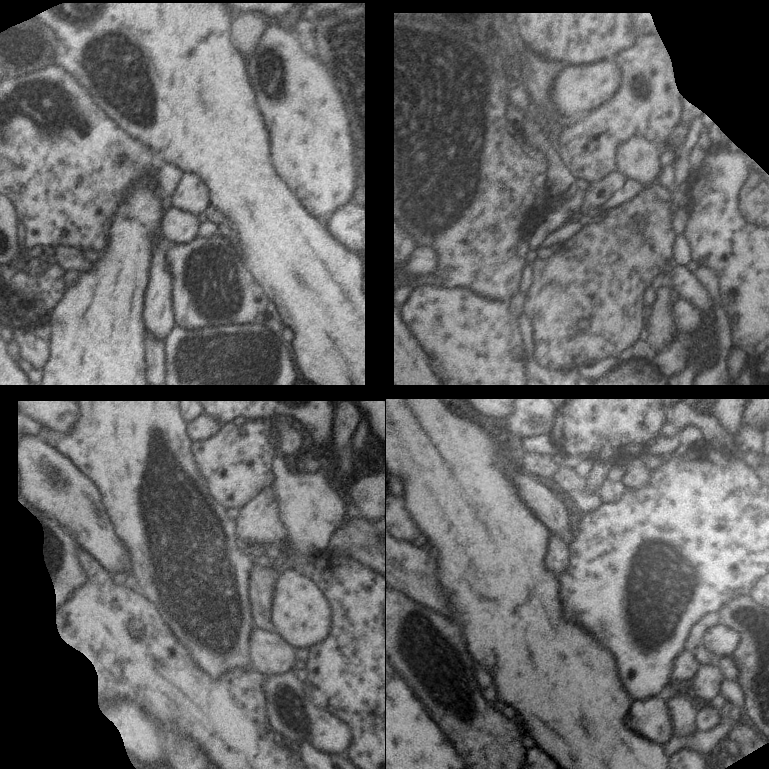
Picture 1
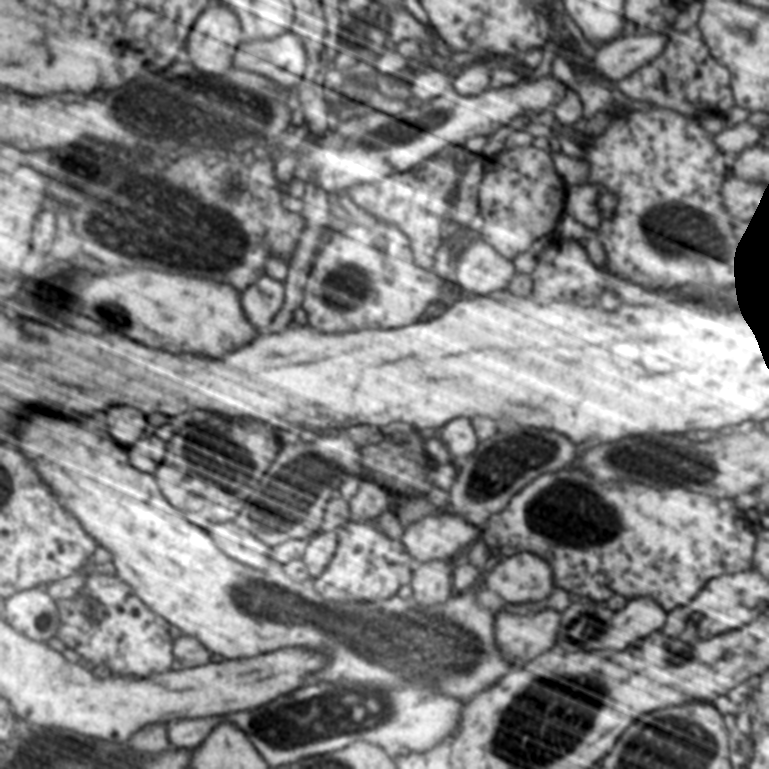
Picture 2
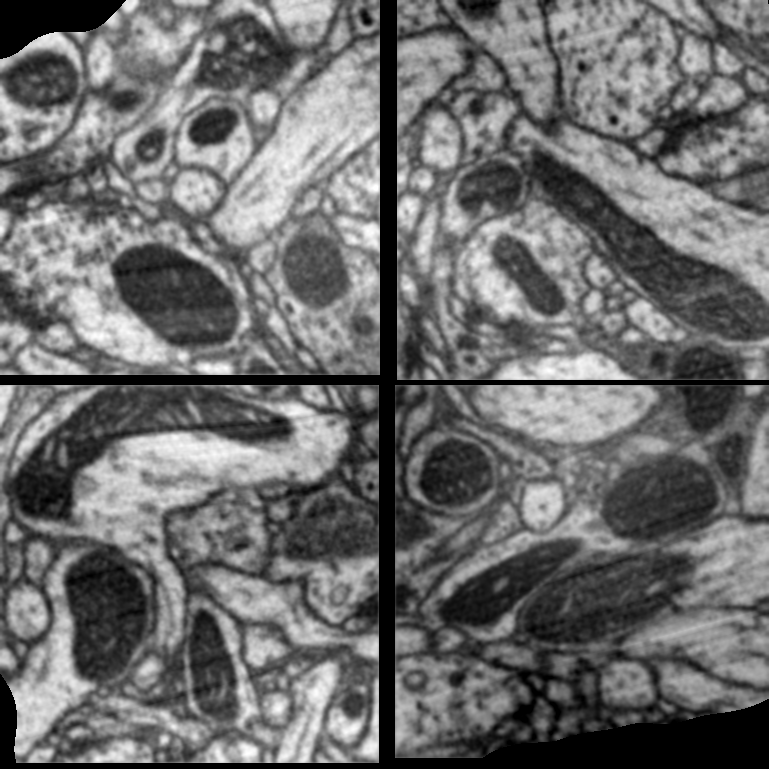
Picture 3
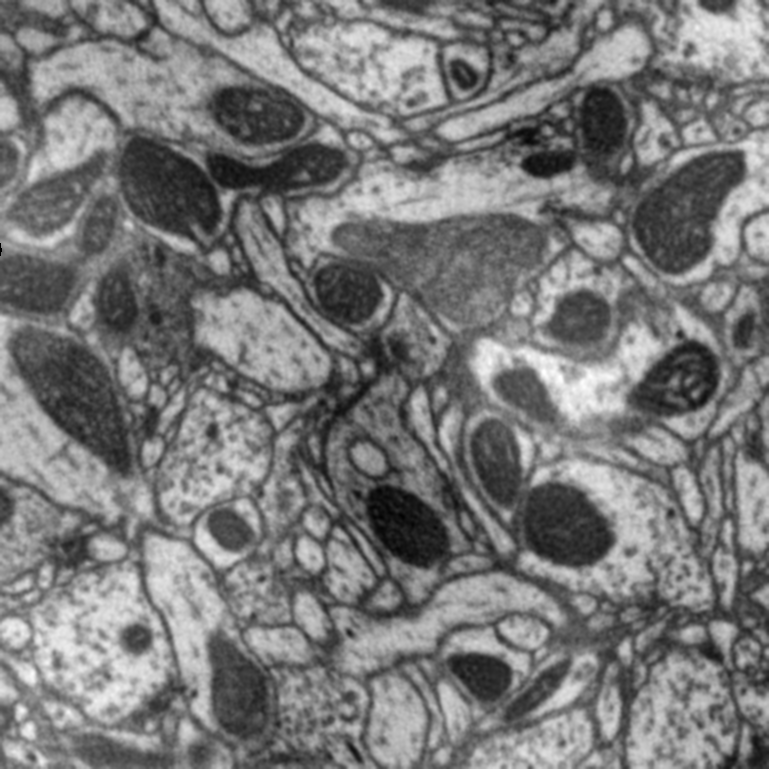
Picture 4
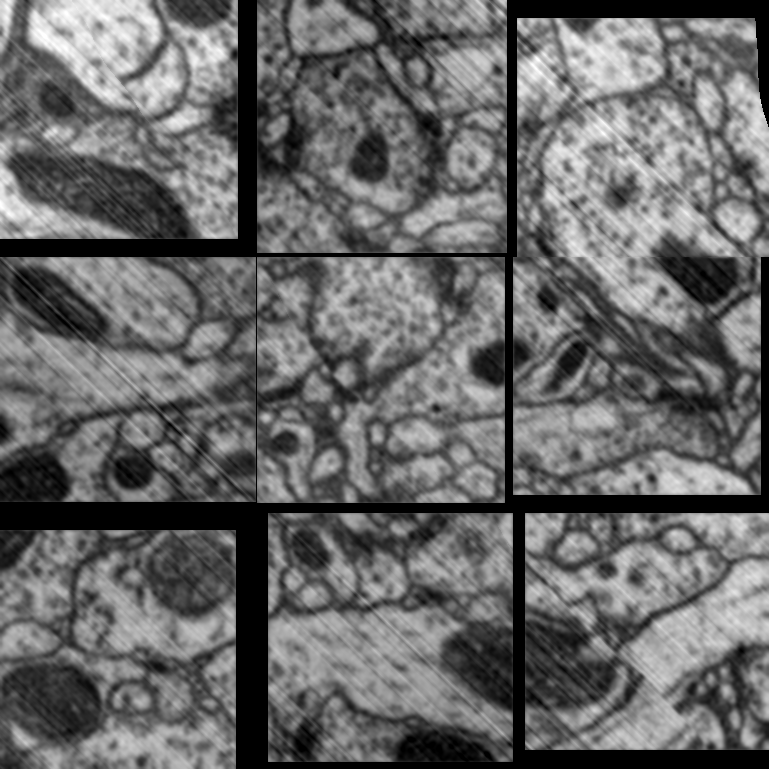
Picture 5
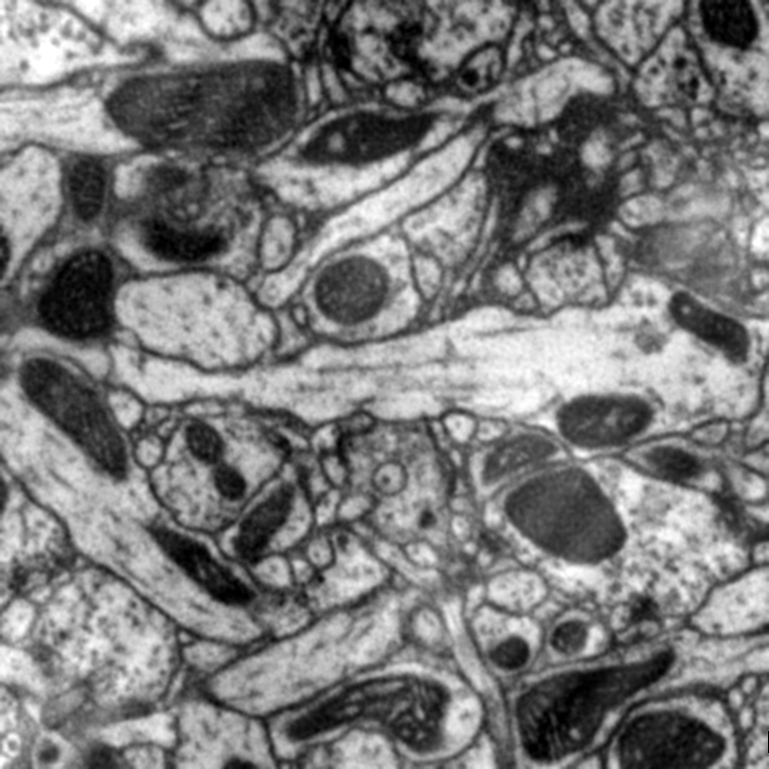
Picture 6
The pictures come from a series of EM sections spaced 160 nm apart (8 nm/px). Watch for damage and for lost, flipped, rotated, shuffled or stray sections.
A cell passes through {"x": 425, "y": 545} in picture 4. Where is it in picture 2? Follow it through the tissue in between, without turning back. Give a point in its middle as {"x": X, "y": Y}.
{"x": 402, "y": 470}

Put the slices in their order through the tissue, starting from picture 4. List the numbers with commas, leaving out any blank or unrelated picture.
4, 3, 6, 2, 1, 5

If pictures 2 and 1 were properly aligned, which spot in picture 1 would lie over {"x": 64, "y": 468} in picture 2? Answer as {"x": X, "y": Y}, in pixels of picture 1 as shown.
{"x": 127, "y": 167}

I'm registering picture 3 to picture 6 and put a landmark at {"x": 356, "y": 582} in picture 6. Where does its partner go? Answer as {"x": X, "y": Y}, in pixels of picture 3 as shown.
{"x": 348, "y": 177}

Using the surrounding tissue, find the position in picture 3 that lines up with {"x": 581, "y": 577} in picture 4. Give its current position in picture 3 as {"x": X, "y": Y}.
{"x": 155, "y": 245}

